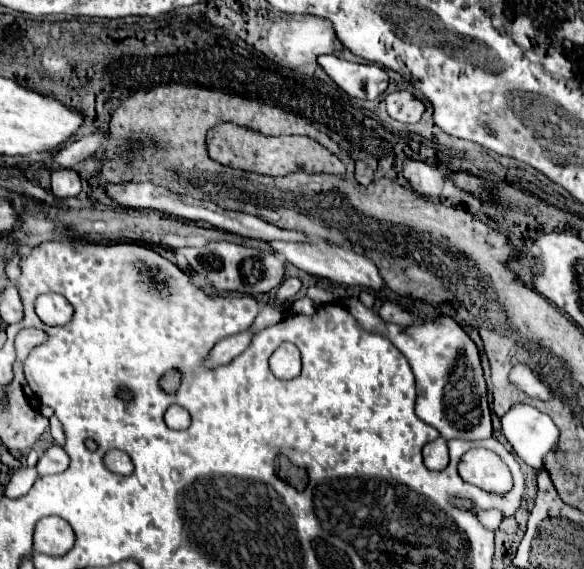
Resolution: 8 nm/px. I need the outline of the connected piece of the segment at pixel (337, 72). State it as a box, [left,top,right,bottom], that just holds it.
[317,56,389,100]

